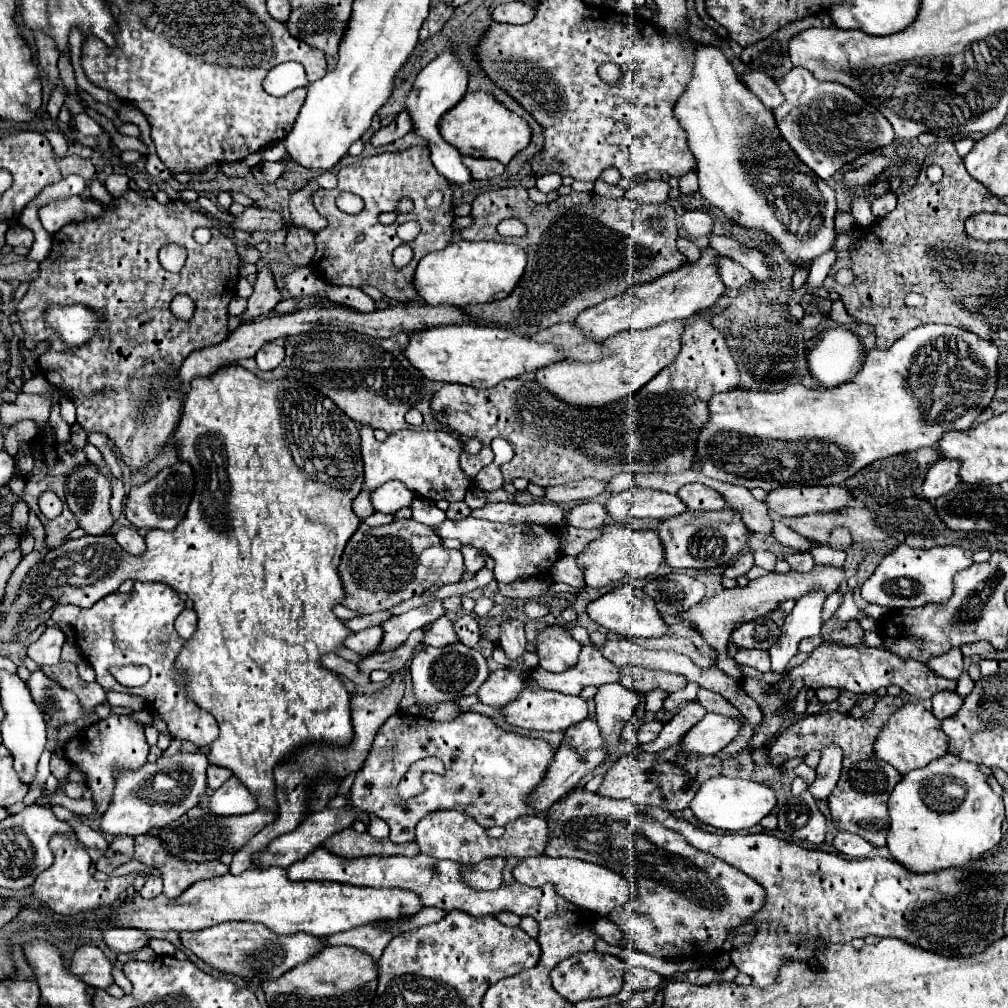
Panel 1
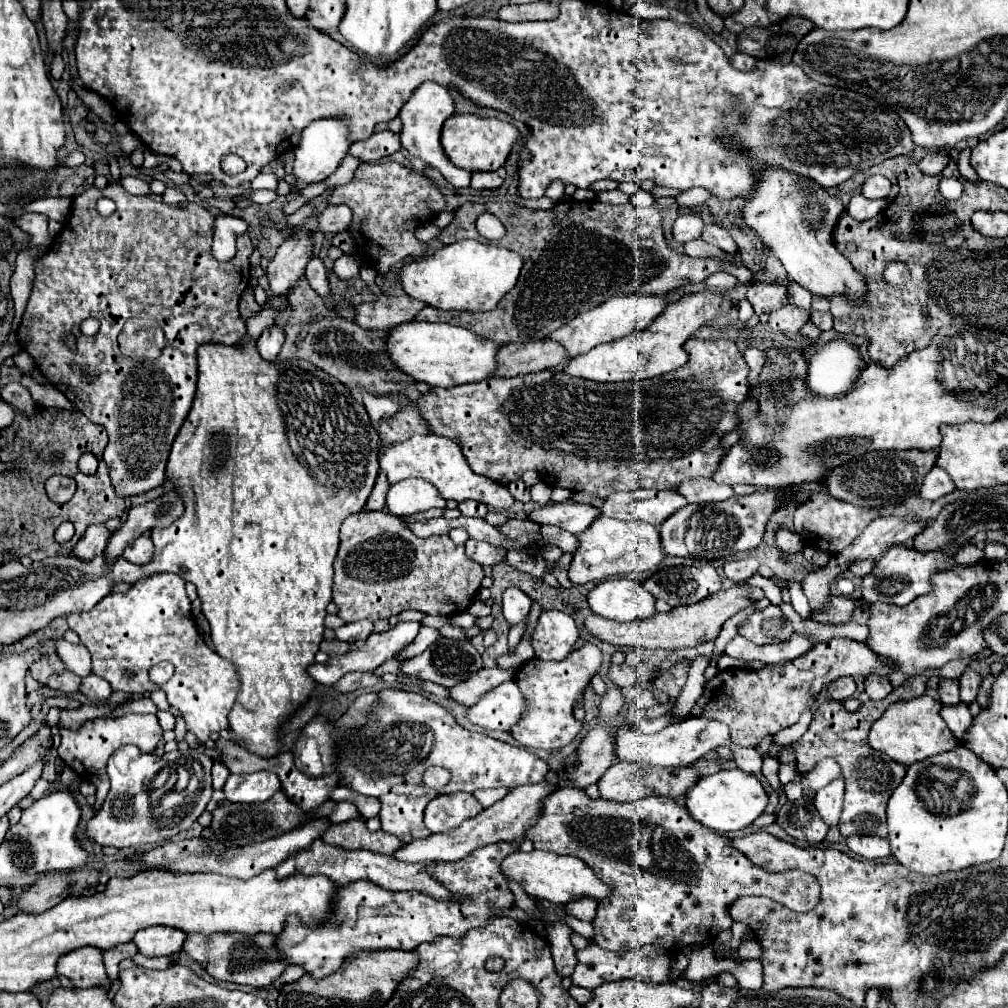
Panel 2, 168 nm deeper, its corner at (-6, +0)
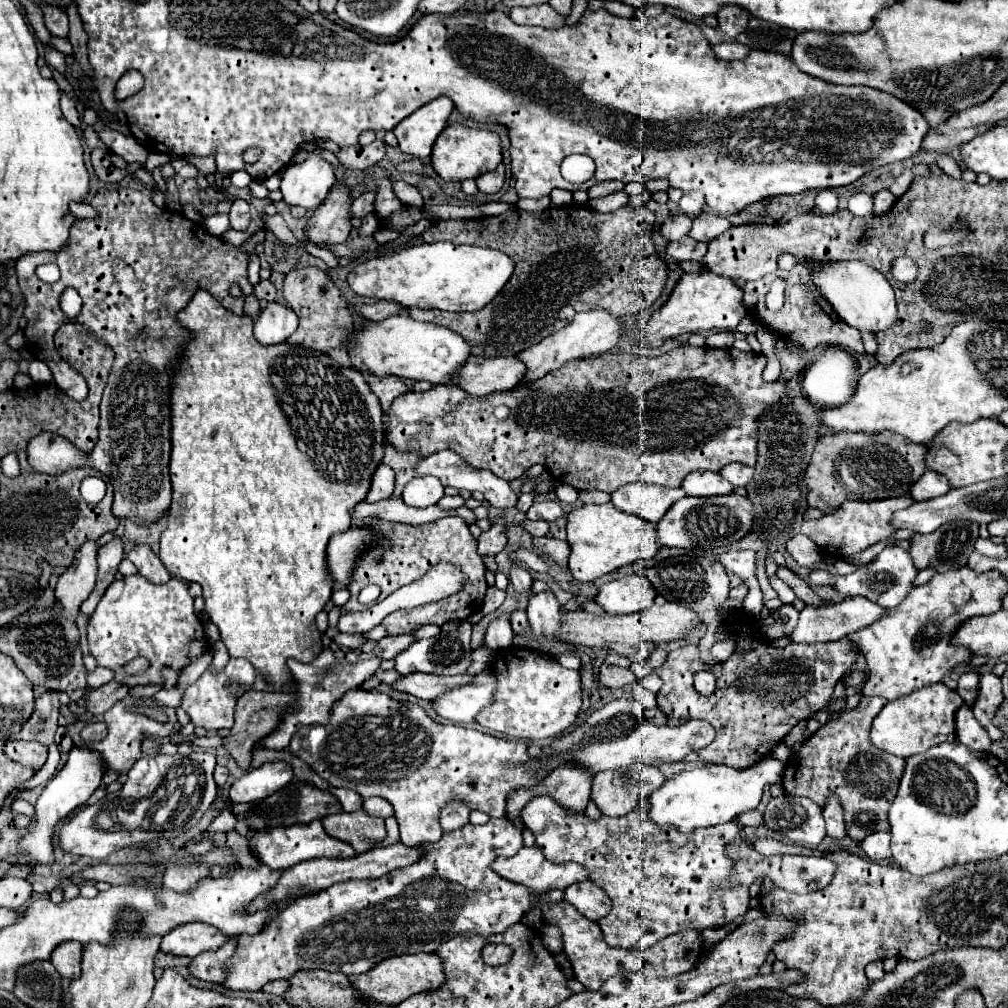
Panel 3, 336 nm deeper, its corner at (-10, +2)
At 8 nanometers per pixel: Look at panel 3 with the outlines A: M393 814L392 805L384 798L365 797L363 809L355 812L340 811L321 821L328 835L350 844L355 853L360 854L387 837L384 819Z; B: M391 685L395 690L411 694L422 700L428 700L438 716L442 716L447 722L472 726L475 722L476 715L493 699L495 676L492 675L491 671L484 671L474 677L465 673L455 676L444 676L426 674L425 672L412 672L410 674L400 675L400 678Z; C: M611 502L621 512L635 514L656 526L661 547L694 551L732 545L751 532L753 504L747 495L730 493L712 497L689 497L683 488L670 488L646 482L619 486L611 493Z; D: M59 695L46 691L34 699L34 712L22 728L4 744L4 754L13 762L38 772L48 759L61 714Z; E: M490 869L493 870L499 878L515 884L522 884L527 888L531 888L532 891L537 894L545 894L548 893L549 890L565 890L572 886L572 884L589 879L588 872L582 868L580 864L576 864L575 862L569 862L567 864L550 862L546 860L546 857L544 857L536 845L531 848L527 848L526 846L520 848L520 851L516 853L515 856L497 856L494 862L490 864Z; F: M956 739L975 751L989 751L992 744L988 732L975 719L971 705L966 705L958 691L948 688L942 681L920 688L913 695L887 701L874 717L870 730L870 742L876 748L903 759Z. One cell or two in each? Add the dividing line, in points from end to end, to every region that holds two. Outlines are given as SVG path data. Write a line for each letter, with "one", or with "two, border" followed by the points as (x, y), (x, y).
A: two, border (363, 808), (371, 815), (385, 818)
B: two, border (472, 676), (467, 683), (452, 687), (429, 701)
C: two, border (685, 496), (678, 499), (654, 524)
D: two, border (11, 738), (14, 740), (35, 740), (48, 747)
E: one
F: two, border (964, 702), (954, 715), (955, 736), (957, 738)

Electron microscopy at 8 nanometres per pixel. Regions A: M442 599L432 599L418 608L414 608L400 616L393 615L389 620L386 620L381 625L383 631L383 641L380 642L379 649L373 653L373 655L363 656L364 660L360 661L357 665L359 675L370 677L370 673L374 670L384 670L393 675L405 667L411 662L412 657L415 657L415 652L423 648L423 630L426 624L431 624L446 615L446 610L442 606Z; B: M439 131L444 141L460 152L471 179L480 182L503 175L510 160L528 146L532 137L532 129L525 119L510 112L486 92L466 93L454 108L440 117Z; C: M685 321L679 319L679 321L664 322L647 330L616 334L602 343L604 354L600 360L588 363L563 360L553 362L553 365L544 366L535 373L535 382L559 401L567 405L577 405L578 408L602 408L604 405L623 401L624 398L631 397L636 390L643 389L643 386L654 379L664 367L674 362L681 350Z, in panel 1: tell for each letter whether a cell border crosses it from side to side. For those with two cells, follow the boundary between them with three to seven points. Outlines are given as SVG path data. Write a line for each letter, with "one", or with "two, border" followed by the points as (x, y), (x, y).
A: two, border (421, 629), (414, 629), (403, 644), (393, 649), (375, 653)
B: two, border (461, 157), (470, 155), (473, 157), (495, 159), (505, 166)
C: one

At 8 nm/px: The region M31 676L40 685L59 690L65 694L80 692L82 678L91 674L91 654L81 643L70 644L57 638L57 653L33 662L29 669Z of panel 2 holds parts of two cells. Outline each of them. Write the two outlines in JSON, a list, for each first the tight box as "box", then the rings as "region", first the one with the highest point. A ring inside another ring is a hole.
[{"box":[57,638,91,678],"region":[[[57,638],[57,655],[67,669],[84,678],[91,674],[91,654],[81,643],[70,644],[63,638]]]},{"box":[29,653,82,695],"region":[[[57,653],[50,657],[44,654],[40,661],[33,662],[29,671],[40,685],[59,690],[63,695],[80,692],[82,677],[67,669]]]}]

